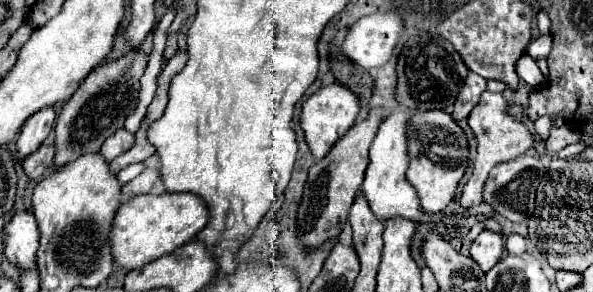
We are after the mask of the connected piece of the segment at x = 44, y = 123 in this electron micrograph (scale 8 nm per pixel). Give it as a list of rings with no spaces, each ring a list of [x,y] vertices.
[[[46,108],[42,112],[36,112],[34,116],[30,116],[26,120],[26,124],[22,126],[22,132],[16,140],[16,156],[18,160],[30,156],[34,150],[38,150],[42,146],[42,142],[48,138],[52,126],[54,126],[54,108]]]

